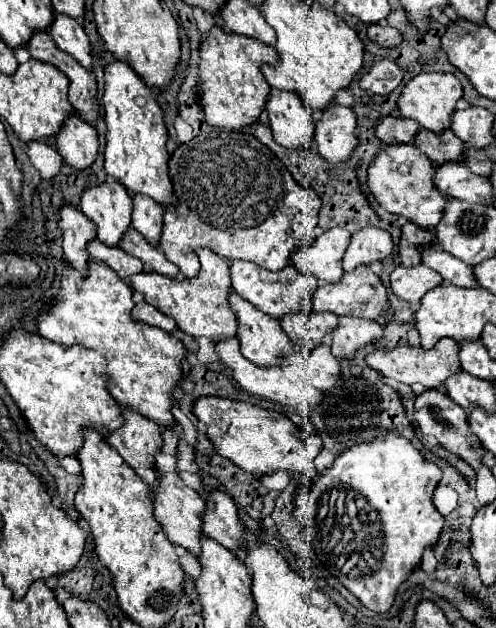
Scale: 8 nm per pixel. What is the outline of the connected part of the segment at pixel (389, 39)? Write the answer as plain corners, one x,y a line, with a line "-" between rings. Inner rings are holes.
369,25
369,29
367,29
367,37
373,41
373,43
377,43
377,45
381,45
381,47
395,47
395,45
399,45
401,43
401,33
397,31
397,29
385,29
385,27
389,27
389,25
381,25
381,29
379,27
375,27
373,29
373,25

